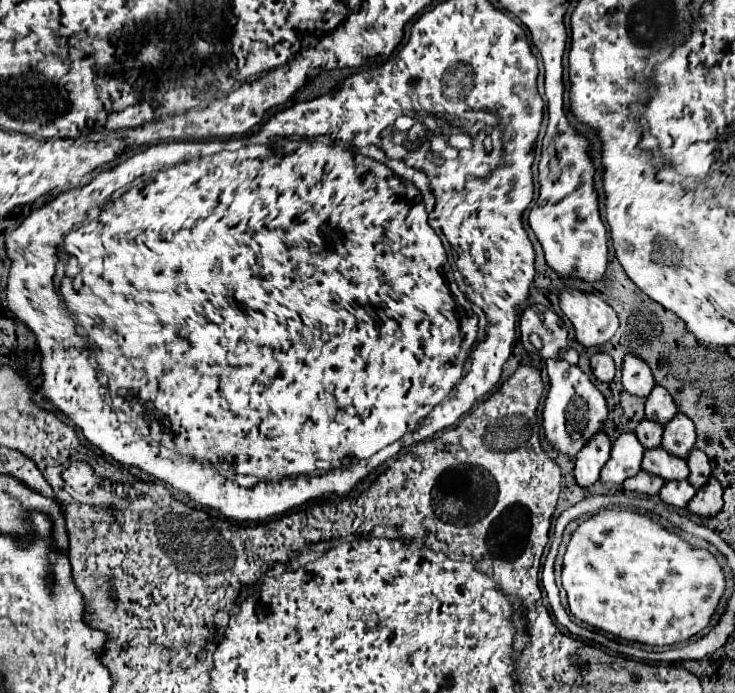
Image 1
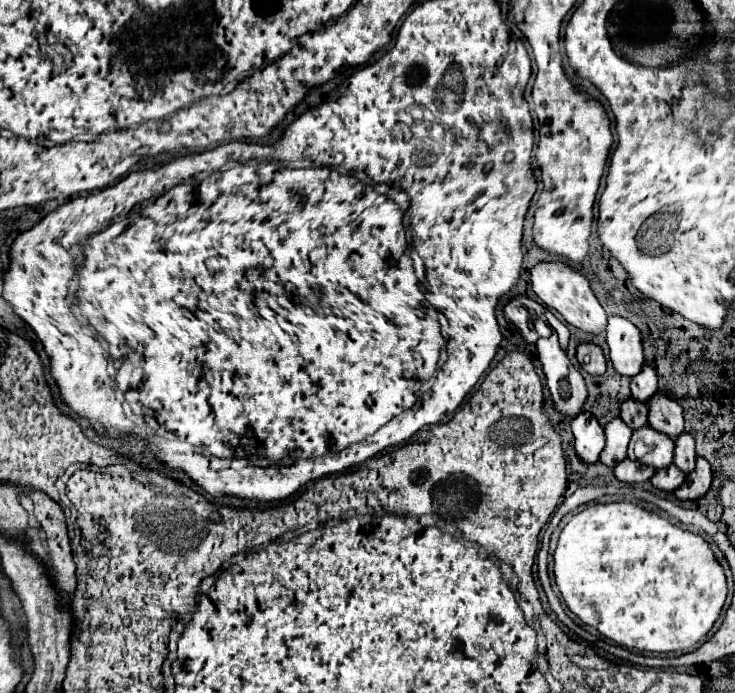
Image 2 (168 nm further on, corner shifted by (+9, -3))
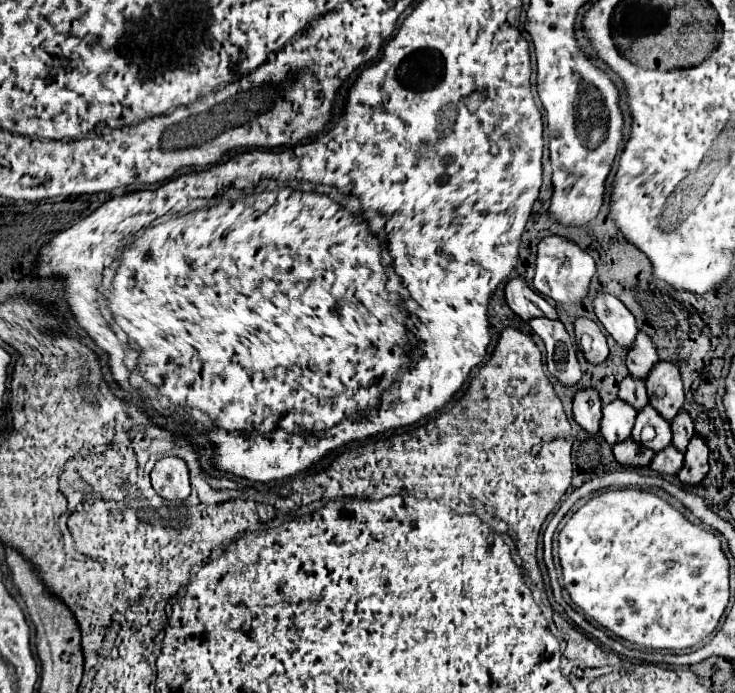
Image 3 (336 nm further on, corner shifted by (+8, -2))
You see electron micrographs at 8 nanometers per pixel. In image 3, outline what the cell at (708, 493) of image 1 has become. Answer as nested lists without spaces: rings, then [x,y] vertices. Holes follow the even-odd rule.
[[[694,435],[694,439],[690,441],[690,445],[684,453],[684,467],[680,469],[678,479],[684,485],[698,485],[704,481],[708,471],[710,471],[708,447],[698,435]]]

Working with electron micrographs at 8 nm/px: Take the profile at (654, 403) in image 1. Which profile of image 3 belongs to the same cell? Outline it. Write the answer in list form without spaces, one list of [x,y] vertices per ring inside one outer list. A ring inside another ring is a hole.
[[[638,333],[638,341],[634,343],[634,349],[630,349],[626,357],[630,375],[634,379],[646,379],[656,363],[658,363],[658,355],[654,345],[650,345],[650,337],[646,333]]]

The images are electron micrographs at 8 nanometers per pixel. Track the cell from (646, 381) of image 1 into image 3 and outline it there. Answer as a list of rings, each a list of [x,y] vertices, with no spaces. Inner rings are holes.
[[[598,293],[594,299],[594,313],[620,347],[626,351],[632,349],[640,329],[634,315],[626,309],[626,305],[622,305],[622,301],[618,301],[614,295]]]

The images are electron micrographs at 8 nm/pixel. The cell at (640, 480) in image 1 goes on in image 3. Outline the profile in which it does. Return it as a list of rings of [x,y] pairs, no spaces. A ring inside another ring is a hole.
[[[622,441],[622,445],[614,445],[612,451],[620,465],[630,465],[630,467],[648,467],[654,457],[650,449],[642,449],[642,445],[634,445],[634,441]]]

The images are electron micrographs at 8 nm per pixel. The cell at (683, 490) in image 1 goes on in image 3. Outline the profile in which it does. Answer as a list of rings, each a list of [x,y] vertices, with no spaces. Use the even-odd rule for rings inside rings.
[[[664,449],[662,453],[654,455],[654,461],[650,463],[650,469],[654,473],[662,475],[676,475],[684,465],[684,453],[678,453],[678,449]]]

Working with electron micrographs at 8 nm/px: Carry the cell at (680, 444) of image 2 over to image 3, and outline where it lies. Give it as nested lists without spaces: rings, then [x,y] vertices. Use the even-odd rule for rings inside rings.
[[[682,409],[682,413],[678,413],[678,417],[674,417],[674,421],[670,423],[672,425],[672,445],[678,449],[678,451],[686,451],[690,439],[694,437],[694,425],[692,425],[692,419],[690,415]]]

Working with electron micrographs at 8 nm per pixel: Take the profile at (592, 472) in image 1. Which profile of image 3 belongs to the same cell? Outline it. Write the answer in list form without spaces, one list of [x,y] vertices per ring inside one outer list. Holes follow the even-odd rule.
[[[594,389],[578,391],[574,397],[574,421],[590,435],[600,431],[600,417],[602,417],[602,403]]]

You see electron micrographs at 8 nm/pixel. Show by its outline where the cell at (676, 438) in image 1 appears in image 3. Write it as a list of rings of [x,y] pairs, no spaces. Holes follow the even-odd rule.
[[[660,361],[654,367],[654,373],[646,379],[646,389],[650,397],[650,405],[662,413],[662,417],[670,423],[684,405],[684,391],[678,367],[672,363]]]

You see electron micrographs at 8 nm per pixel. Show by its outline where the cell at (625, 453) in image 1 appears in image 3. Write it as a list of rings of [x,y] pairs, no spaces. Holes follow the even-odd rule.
[[[620,399],[602,407],[600,433],[610,447],[630,439],[630,433],[634,427],[634,417],[636,417],[636,409],[630,409],[630,405],[626,405]]]

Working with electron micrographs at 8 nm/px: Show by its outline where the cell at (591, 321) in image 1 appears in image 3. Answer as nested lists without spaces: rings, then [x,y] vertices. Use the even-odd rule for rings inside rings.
[[[546,237],[538,245],[538,259],[536,259],[536,275],[534,275],[534,289],[556,303],[566,303],[566,305],[582,305],[588,289],[590,289],[590,279],[596,273],[596,263],[594,259],[582,251],[578,245],[566,241],[564,237]],[[568,259],[570,267],[564,267],[562,261]]]

